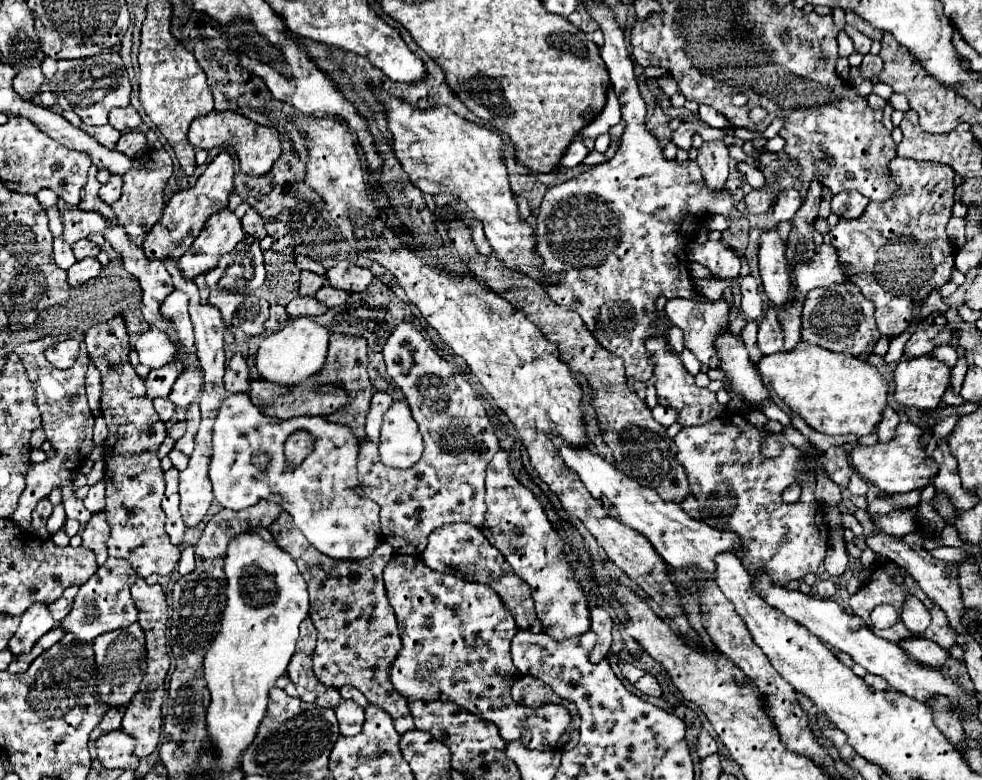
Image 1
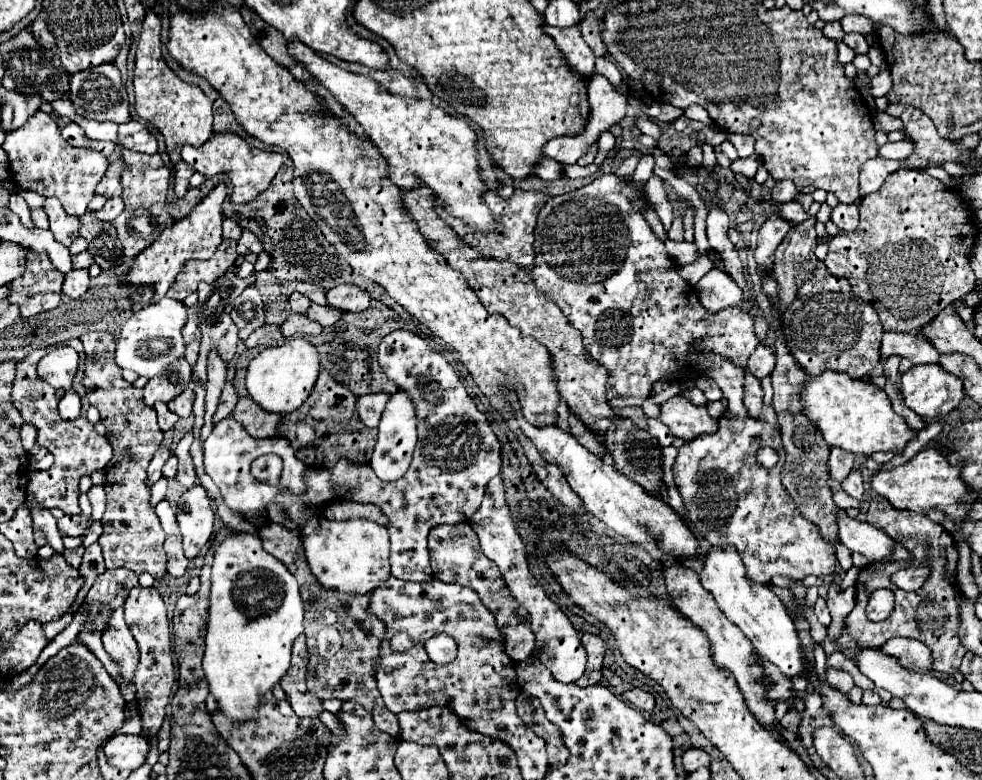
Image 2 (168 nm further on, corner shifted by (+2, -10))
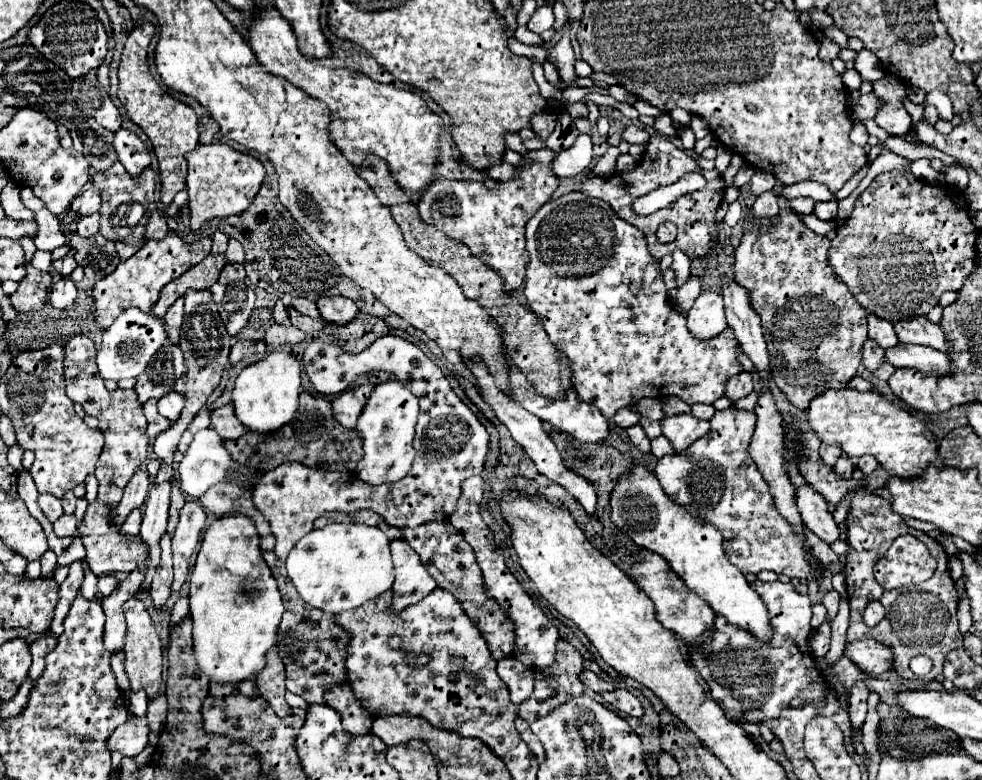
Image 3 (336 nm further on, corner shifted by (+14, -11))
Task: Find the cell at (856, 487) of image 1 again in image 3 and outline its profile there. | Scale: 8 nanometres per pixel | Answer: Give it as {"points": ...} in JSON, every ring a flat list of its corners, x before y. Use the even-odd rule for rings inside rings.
{"points":[[842,456,836,464,834,464,834,470,838,476,842,478,852,478,852,472,854,472,854,462,848,458,848,456]]}

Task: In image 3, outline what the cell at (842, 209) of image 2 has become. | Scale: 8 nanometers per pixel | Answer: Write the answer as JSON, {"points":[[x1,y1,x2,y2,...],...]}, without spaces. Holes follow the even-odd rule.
{"points":[[830,200,830,202,816,202,812,214,818,220,834,220,836,218,836,212,838,212,838,202,836,200]]}

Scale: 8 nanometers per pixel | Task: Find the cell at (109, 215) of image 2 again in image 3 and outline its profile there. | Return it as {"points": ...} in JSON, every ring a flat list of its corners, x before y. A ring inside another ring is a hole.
{"points":[[98,212,88,216,88,218,84,216,76,224,76,232,80,232,82,238,90,238,90,236,94,236,98,232,98,222,100,222,100,214]]}

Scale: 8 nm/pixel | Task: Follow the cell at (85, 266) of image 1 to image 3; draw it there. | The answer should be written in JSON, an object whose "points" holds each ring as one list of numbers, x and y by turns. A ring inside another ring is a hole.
{"points":[[60,278,58,282,54,282,54,286,50,290,50,298,48,298,52,308,64,310,70,304,74,304,74,300,76,300,76,286,70,278]]}

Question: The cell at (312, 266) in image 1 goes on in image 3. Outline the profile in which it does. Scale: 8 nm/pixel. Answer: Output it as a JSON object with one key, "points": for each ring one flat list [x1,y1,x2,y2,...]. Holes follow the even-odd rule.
{"points":[[296,298,296,300,292,300,292,306,294,306,298,312,302,312,302,314,306,314,306,316,310,316,310,318,322,320,322,318,320,318,320,312,318,312,318,308,316,308,316,304,310,302,310,300,300,300,300,298]]}

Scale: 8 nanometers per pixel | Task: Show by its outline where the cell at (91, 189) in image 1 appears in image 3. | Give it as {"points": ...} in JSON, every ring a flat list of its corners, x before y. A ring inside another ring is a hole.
{"points":[[70,234,70,238,72,238,72,248,76,248,74,260,78,262,78,266,84,268,84,274,88,278,94,280,104,278,120,264,114,244,104,240,102,236,82,238,78,234]]}

